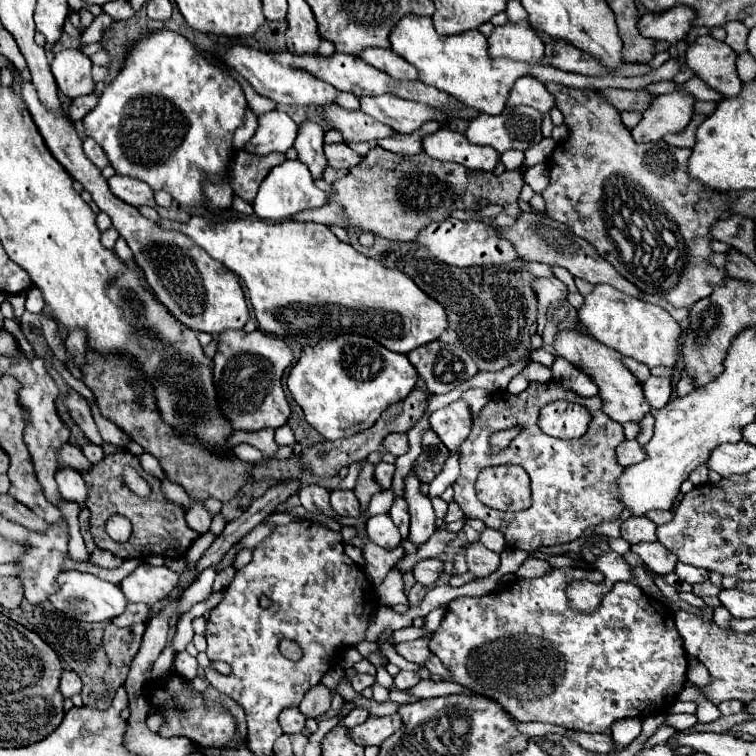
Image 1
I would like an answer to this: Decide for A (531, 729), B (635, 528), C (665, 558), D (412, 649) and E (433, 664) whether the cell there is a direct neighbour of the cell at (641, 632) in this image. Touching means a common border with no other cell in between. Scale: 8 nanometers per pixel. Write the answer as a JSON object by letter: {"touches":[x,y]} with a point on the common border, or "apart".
{"A":{"touches":[545,723]},"B":"apart","C":"apart","D":{"touches":[428,647]},"E":{"touches":[442,664]}}

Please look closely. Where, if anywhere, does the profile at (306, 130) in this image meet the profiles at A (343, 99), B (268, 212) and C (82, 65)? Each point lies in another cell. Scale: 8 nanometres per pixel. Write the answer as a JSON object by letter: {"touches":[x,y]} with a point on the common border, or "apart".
{"A":"apart","B":{"touches":[307,167]},"C":"apart"}

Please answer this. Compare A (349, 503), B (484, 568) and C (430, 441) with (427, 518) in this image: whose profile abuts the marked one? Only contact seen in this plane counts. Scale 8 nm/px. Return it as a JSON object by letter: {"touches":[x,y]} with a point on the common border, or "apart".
{"A":"apart","B":"apart","C":{"touches":[415,474]}}

